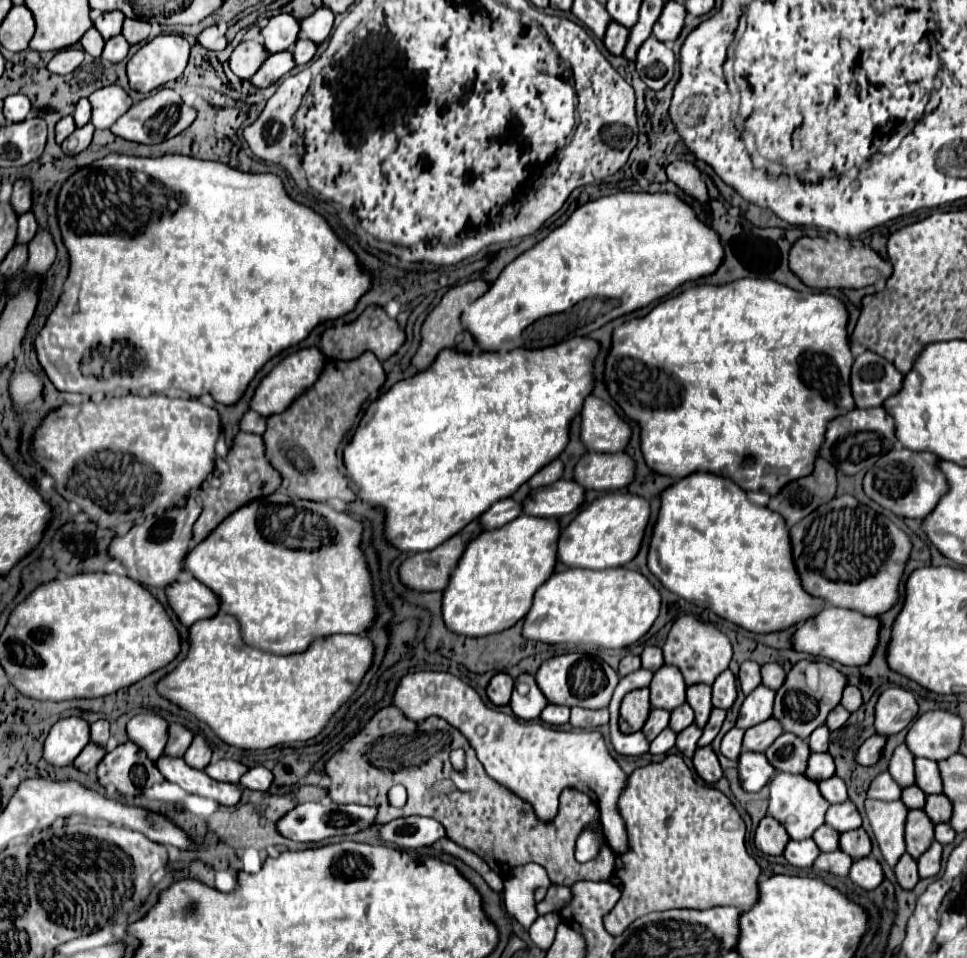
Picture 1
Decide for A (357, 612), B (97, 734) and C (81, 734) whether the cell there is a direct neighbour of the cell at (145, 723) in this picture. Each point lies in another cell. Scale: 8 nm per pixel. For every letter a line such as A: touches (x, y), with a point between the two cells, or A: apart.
A: apart
B: apart
C: apart

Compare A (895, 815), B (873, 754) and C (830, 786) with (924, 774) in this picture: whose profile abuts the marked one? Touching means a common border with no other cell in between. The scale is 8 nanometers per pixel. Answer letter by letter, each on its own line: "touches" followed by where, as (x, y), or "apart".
A: apart
B: apart
C: apart

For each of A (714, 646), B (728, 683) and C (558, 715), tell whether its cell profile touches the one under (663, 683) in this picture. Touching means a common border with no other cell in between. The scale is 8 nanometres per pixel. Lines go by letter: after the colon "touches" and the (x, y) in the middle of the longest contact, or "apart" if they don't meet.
A: touches (680, 673)
B: apart
C: apart

